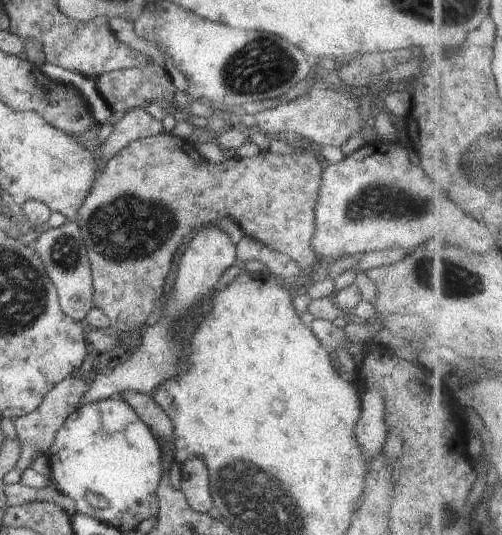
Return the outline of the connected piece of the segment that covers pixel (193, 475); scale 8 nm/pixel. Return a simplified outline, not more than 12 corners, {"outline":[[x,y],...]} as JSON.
{"outline":[[190,458],[181,467],[181,491],[199,513],[213,507],[208,466]]}

